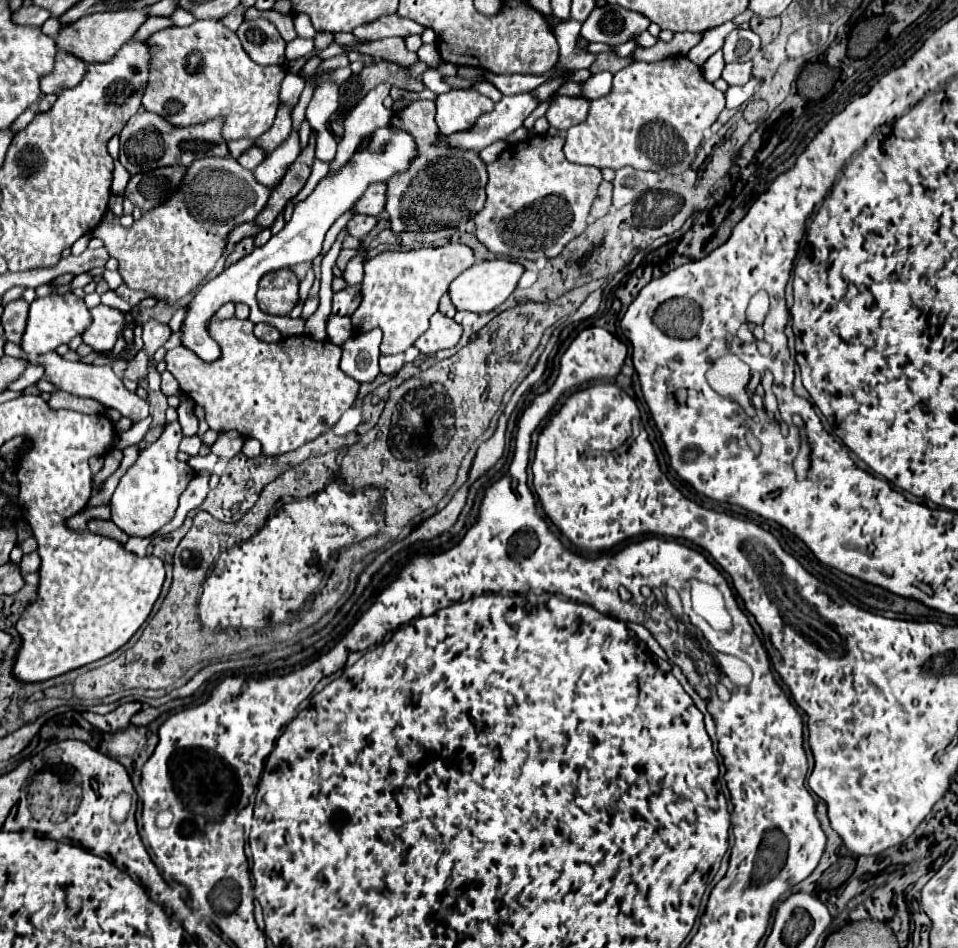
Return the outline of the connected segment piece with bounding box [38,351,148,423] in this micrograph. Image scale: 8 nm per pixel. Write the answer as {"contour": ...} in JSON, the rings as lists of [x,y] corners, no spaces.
{"contour":[[[54,351],[46,353],[46,355],[40,355],[38,357],[38,363],[44,365],[44,371],[46,375],[50,377],[50,381],[66,391],[66,393],[72,393],[76,397],[90,397],[90,399],[96,399],[98,403],[102,403],[104,407],[108,409],[116,409],[120,415],[128,417],[132,423],[138,423],[142,419],[148,417],[148,403],[144,399],[140,399],[136,393],[130,393],[124,385],[122,385],[122,379],[118,379],[114,375],[114,371],[110,369],[110,365],[86,365],[86,363],[80,363],[80,361],[66,361],[62,359],[60,355],[56,355]]]}

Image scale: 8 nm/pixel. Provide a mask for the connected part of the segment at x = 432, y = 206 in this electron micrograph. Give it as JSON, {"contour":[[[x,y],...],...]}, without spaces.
{"contour":[[[416,99],[390,119],[390,127],[398,127],[398,131],[410,131],[418,143],[418,159],[410,163],[412,167],[408,167],[406,173],[394,175],[394,179],[386,181],[386,211],[390,215],[390,229],[394,233],[458,227],[460,223],[474,219],[474,215],[484,207],[484,187],[488,183],[486,163],[476,151],[462,151],[438,143],[440,129],[434,121],[434,115],[434,101]]]}

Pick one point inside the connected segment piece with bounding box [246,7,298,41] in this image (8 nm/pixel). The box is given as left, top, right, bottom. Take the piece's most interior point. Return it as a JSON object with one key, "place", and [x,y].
{"place":[285,24]}

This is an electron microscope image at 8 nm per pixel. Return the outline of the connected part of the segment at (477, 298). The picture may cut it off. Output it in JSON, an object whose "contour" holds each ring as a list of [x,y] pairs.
{"contour":[[[490,259],[490,261],[482,261],[472,265],[470,269],[462,271],[462,275],[458,275],[454,279],[454,283],[450,283],[450,299],[456,307],[456,311],[472,311],[472,313],[488,313],[492,309],[496,309],[498,305],[502,305],[510,293],[516,289],[520,275],[524,273],[524,267],[516,261],[506,261],[506,259]]]}

